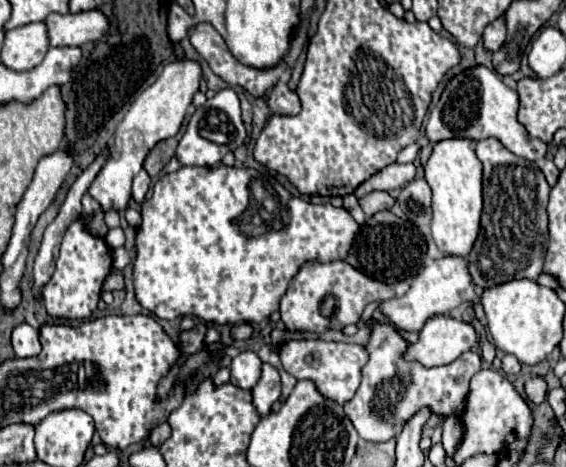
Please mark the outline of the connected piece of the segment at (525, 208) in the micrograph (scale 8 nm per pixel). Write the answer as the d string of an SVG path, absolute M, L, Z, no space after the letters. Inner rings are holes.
M494 138L478 140L474 152L484 168L484 212L482 232L474 244L474 260L472 254L468 256L470 276L482 290L504 284L506 280L536 280L542 274L542 262L548 248L546 204L550 186L532 162L512 154Z

